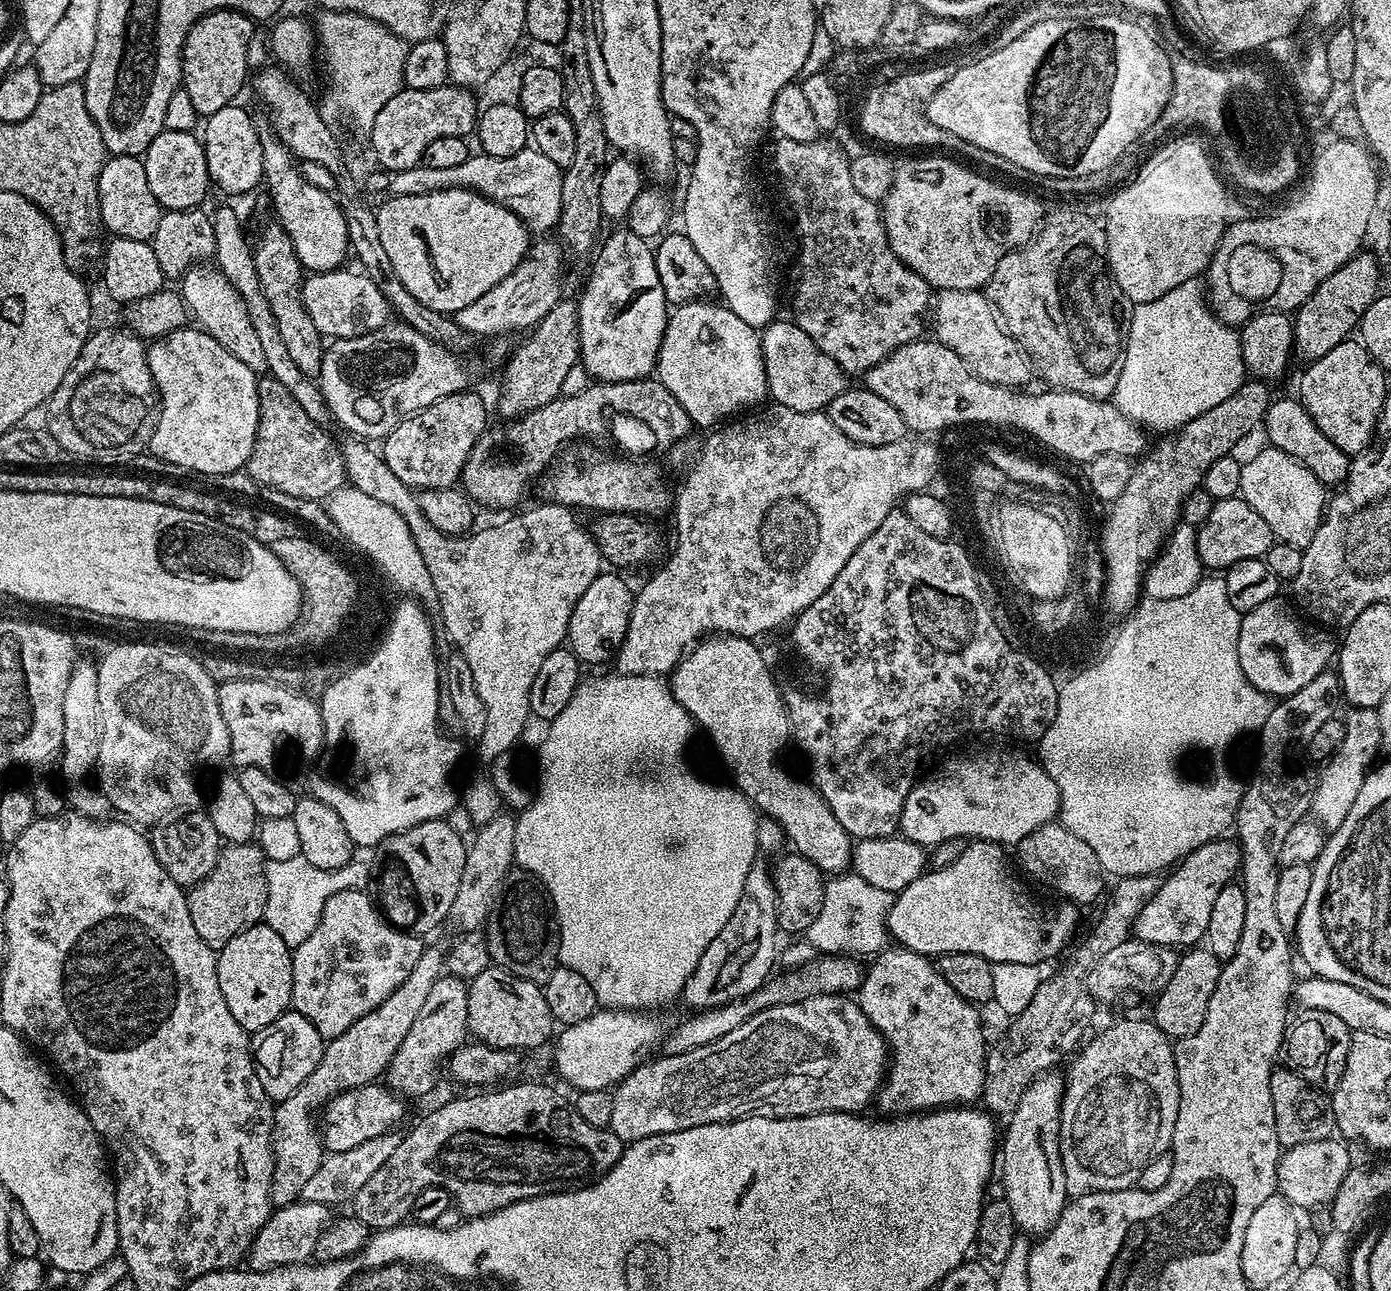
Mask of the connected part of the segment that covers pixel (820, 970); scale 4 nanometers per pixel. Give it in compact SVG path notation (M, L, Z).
M824 954L812 960L805 967L795 967L785 971L785 976L773 975L758 990L740 1000L723 1004L721 1008L709 1008L692 1014L689 1020L684 1020L676 1029L669 1031L662 1041L663 1055L673 1056L688 1052L698 1046L706 1046L722 1034L730 1034L730 1030L738 1030L742 1022L746 1022L754 1014L779 1004L795 1004L797 1000L805 1000L807 996L823 996L825 994L852 994L864 981L865 969L860 968L861 961L852 954Z

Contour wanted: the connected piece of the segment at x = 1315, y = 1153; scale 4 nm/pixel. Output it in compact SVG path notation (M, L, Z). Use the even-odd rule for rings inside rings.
M1329 1138L1318 1142L1302 1142L1293 1148L1284 1148L1280 1153L1276 1186L1279 1195L1285 1196L1297 1210L1311 1210L1331 1205L1338 1194L1339 1184L1353 1167L1354 1160L1348 1153L1349 1145L1340 1138Z

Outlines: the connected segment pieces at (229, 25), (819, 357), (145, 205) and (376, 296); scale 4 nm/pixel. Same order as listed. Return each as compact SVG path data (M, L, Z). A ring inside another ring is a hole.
M217 10L200 17L186 34L184 58L182 61L182 87L194 102L197 117L207 118L222 106L237 99L244 79L249 79L247 66L247 43L250 42L254 24L242 12Z
M777 318L760 335L768 394L775 403L799 413L821 412L838 394L847 391L847 373L824 351L818 350L817 344L794 320Z
M109 155L105 159L98 178L98 202L104 227L112 236L151 241L154 230L158 230L162 209L158 198L150 194L144 161L139 156Z
M363 271L344 272L314 272L304 277L304 284L300 287L302 298L310 318L314 318L314 326L326 338L341 340L361 336L367 332L378 330L389 323L390 307L382 290L374 286L374 282Z

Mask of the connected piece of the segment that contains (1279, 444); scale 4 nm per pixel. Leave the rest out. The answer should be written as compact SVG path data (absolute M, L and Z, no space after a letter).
M1273 399L1267 412L1264 413L1262 432L1268 435L1267 443L1271 447L1292 455L1302 466L1306 466L1323 485L1339 486L1347 478L1350 467L1349 453L1338 450L1338 446L1334 446L1334 442L1330 442L1330 438L1326 438L1322 430L1318 430L1314 418L1310 418L1310 414L1304 409L1299 399Z

